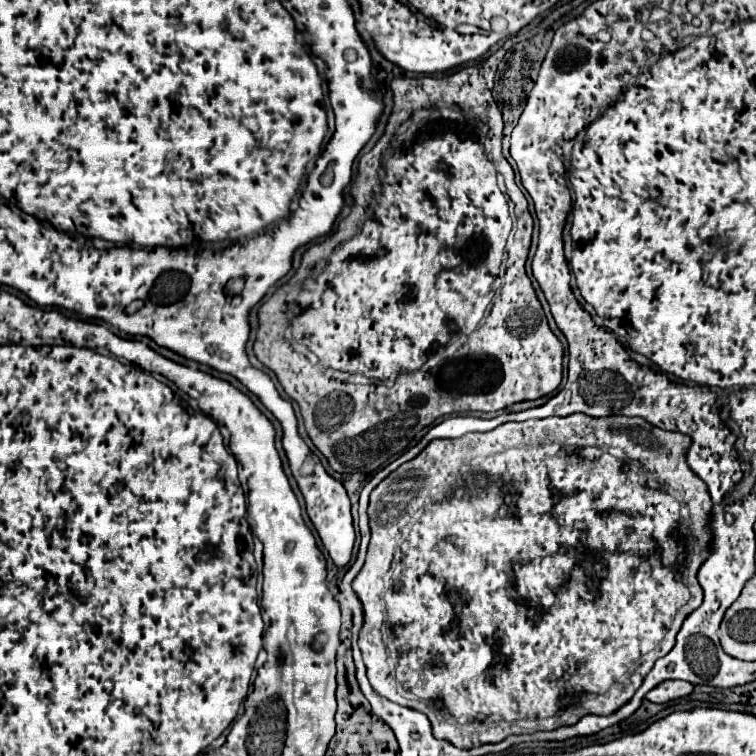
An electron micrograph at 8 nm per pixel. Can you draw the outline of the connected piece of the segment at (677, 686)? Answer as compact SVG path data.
M665 680L661 682L657 688L653 688L647 694L647 700L657 702L657 704L665 704L669 700L677 700L677 698L685 698L693 692L693 684L689 682L681 682L681 680Z

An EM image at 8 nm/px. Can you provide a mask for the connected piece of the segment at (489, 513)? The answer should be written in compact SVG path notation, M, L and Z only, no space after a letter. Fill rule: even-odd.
M581 414L581 424L575 424L575 434L571 436L571 430L569 430L565 436L567 440L561 442L561 432L565 432L563 428L565 418L547 418L547 434L549 434L547 444L535 444L535 420L509 422L491 432L465 434L455 440L433 440L417 458L399 466L371 492L371 504L367 510L369 526L371 526L371 542L369 542L365 566L353 580L353 590L361 602L363 624L365 624L365 628L361 628L359 632L359 648L363 652L367 678L371 686L381 696L401 706L423 712L431 720L433 736L437 740L449 740L453 746L469 750L481 744L501 742L511 734L533 734L537 730L555 730L561 726L569 726L569 724L575 724L583 714L613 714L617 708L621 708L633 698L633 692L637 692L645 674L650 672L653 662L661 656L661 644L669 644L669 642L675 644L675 636L683 624L683 618L693 610L697 610L699 604L703 602L703 590L697 582L697 568L705 562L705 558L709 558L707 548L713 538L713 532L709 528L713 502L705 482L687 466L687 450L689 450L691 438L687 434L661 430L643 418L609 416L609 418L591 418L591 422L593 422L593 432L589 434L589 430L585 430L589 428L589 416ZM605 450L621 450L623 454L619 454L617 458ZM409 478L413 480L417 478L417 494L409 496L411 500L407 506L407 512L413 512L413 520L409 520L403 528L399 528L397 524L381 524L381 520L377 520L377 496L381 496L381 492L399 492L399 486L405 486L405 480ZM681 496L685 498L689 512L699 512L699 514L695 516L687 514L685 504L681 504ZM521 510L529 512L529 516L523 516L523 520L513 518ZM681 516L683 516L683 548L681 548ZM555 606L557 608L569 606L579 610L555 612ZM385 646L389 648L391 664L393 660L399 660L397 664L399 676L401 672L405 672L405 668L409 668L409 676L413 678L405 678L405 680L397 678L397 672L395 672L397 668L391 668L391 664L387 662ZM417 668L437 668L437 672L421 672L421 676L417 676ZM573 692L575 692L575 708L573 708L575 718L565 718L561 714L573 706Z

